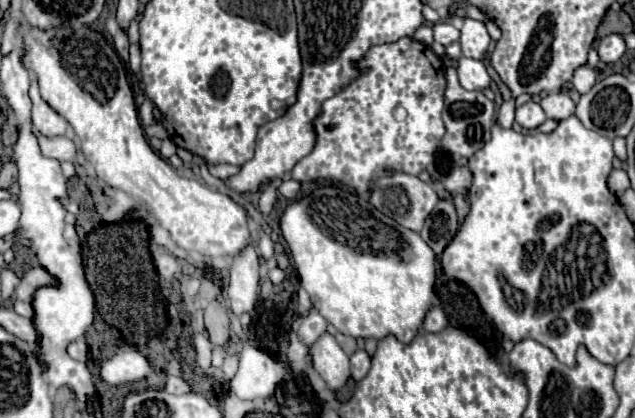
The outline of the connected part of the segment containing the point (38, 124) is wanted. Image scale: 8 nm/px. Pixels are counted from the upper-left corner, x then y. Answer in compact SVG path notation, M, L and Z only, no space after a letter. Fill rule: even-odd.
M31 83L29 97L33 101L33 127L47 137L63 135L67 129L67 121L61 115L57 115L57 111L53 111L53 107L45 103L45 99L41 99L37 83Z

